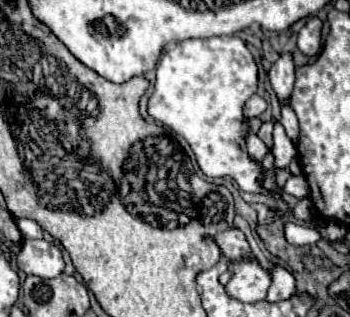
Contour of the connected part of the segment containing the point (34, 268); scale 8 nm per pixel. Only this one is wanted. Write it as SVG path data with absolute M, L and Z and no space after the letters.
M46 239L22 241L18 251L18 269L22 269L26 275L52 279L64 271L64 257L60 247Z

